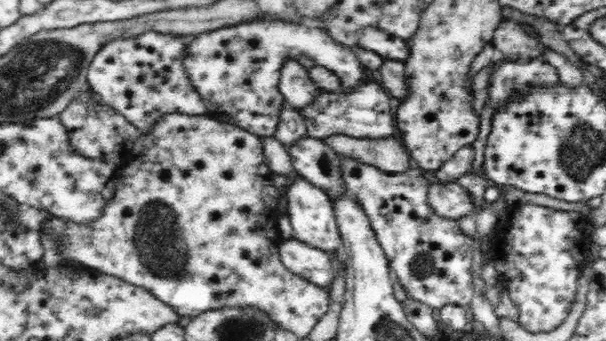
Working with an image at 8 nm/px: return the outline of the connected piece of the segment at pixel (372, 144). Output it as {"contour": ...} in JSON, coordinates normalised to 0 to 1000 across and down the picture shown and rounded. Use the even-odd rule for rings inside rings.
{"contour":[[[657,390],[625,408],[589,408],[563,396],[540,405],[536,416],[548,422],[553,443],[573,463],[649,507],[675,496],[682,466]]]}

